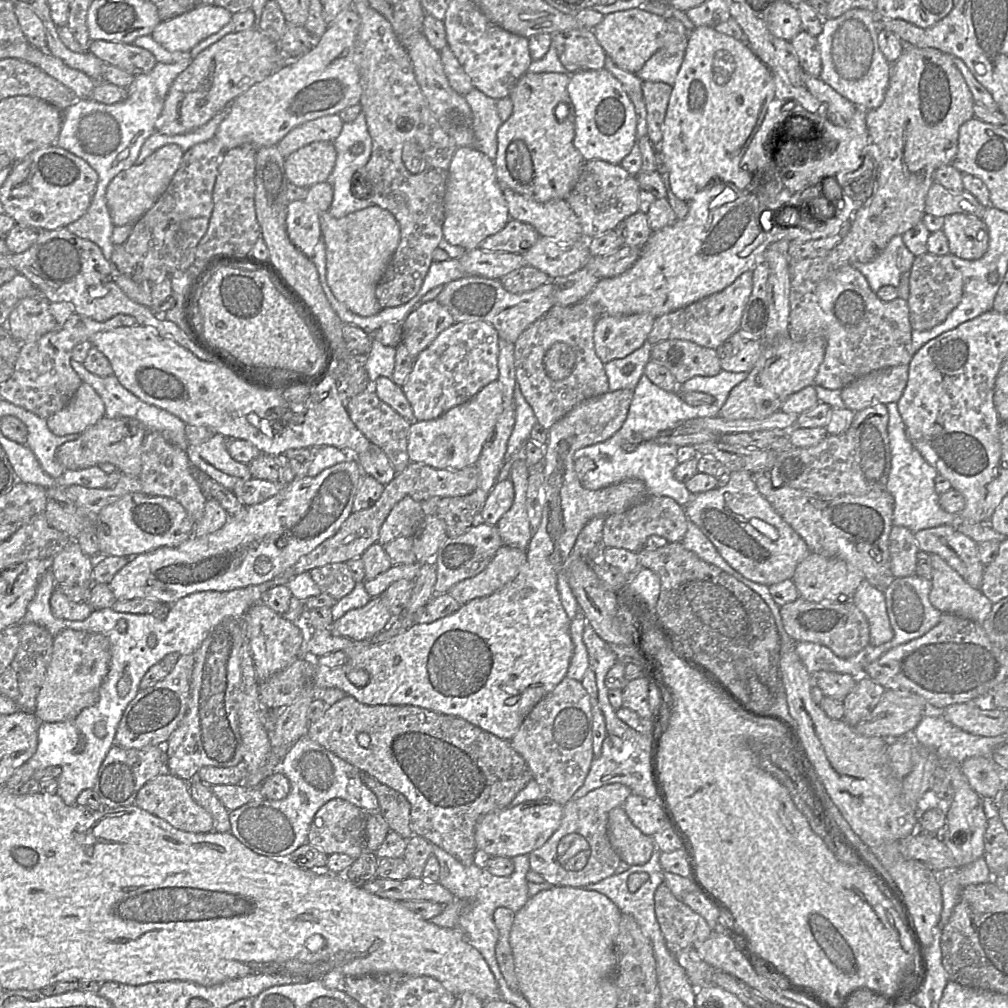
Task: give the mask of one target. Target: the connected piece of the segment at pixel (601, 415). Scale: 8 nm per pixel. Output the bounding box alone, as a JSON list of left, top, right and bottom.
[258,389,648,741]

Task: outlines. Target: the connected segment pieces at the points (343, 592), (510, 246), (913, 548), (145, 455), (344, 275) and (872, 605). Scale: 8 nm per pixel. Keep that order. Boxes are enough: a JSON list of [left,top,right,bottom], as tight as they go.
[[309,563,356,601],[478,219,540,254],[889,526,919,577],[140,431,208,525],[319,206,400,317],[852,579,894,646]]

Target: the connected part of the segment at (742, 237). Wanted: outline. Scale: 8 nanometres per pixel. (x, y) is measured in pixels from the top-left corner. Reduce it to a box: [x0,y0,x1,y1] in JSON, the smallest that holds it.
[571,98,880,320]

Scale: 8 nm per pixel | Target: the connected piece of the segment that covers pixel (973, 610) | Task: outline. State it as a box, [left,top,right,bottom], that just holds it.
[929,555,993,623]

